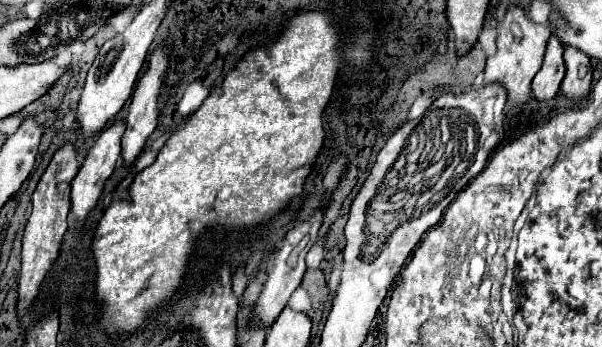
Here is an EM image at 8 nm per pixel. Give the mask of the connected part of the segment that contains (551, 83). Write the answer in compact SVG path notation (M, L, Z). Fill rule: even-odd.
M552 35L548 41L548 47L546 47L544 63L542 63L540 71L536 73L536 77L532 79L532 93L538 101L550 101L556 97L560 83L564 79L564 73L566 73L562 53L564 53L562 43Z

